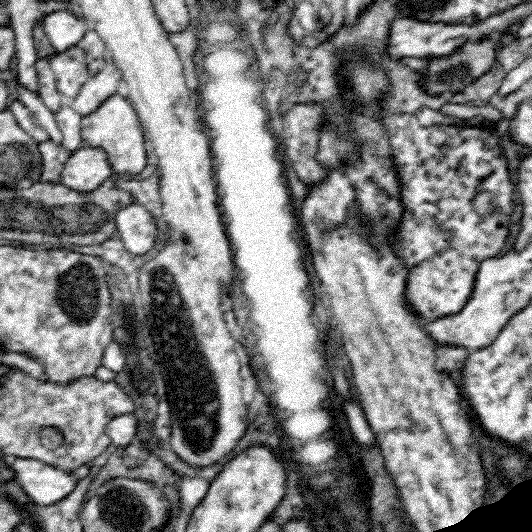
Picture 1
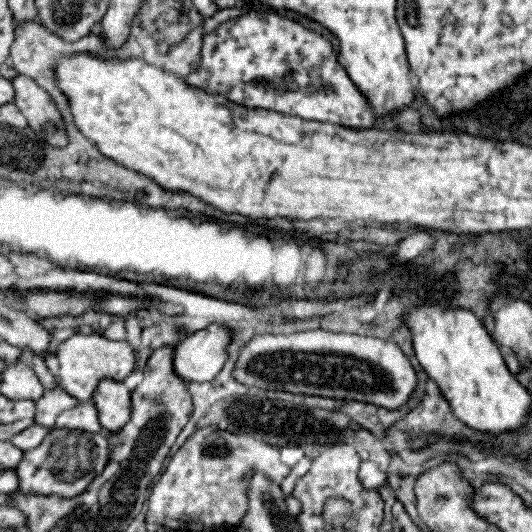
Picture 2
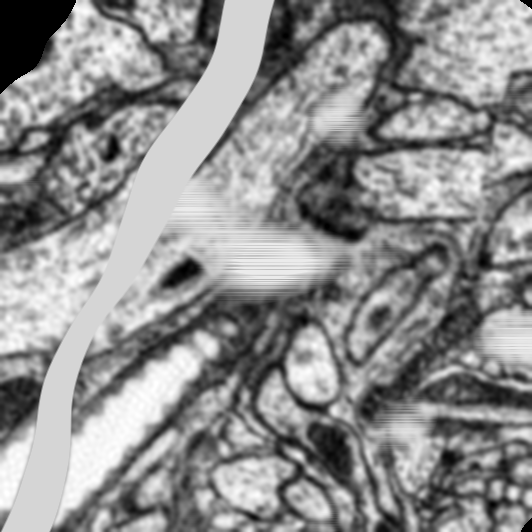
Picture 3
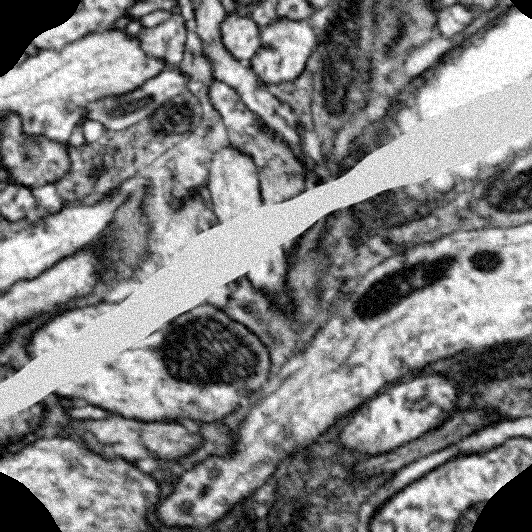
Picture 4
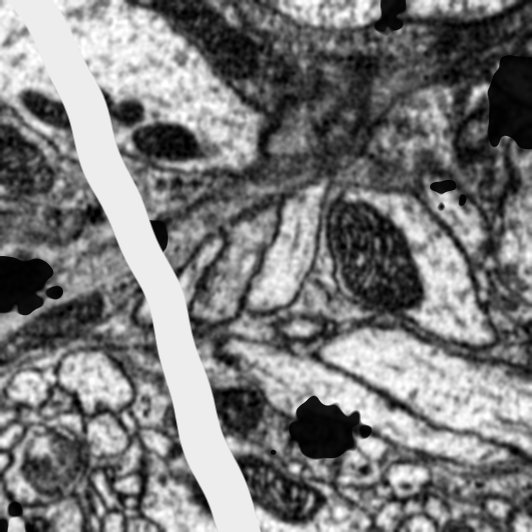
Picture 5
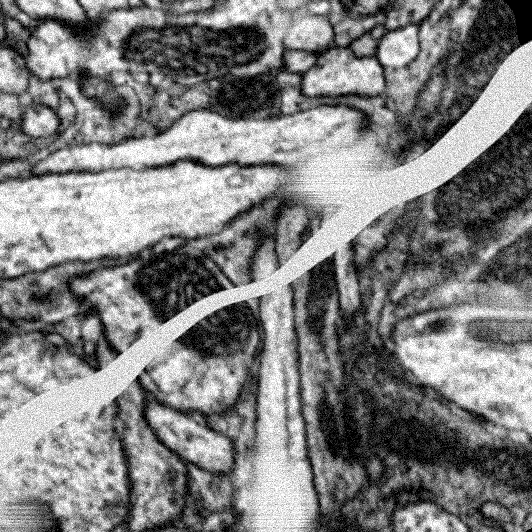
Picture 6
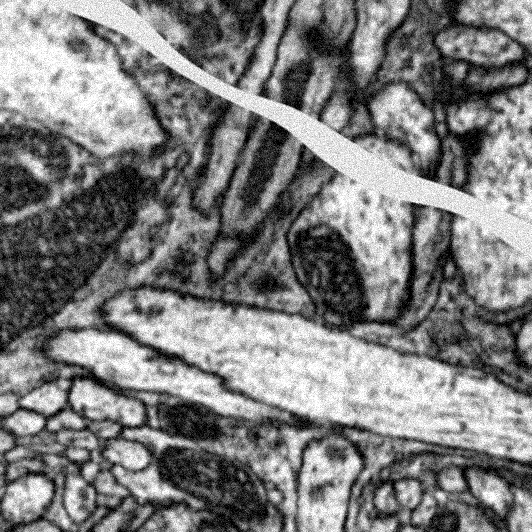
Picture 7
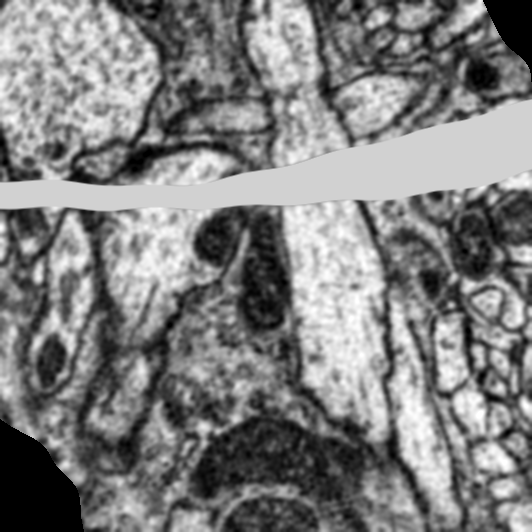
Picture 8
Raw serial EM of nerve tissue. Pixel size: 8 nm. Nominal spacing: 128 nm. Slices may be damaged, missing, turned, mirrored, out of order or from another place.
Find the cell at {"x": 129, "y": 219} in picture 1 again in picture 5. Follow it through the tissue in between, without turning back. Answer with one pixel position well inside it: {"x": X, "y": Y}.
{"x": 286, "y": 263}

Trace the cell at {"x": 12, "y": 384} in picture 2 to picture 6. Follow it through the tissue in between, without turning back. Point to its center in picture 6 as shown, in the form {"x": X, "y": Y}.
{"x": 397, "y": 48}

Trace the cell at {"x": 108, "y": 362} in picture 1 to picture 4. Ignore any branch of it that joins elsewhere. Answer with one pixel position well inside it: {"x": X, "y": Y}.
{"x": 92, "y": 132}

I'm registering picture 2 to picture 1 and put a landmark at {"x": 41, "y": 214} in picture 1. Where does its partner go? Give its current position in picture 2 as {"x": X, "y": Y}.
{"x": 134, "y": 455}

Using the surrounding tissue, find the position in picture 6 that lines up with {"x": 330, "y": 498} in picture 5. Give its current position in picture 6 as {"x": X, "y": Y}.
{"x": 107, "y": 66}

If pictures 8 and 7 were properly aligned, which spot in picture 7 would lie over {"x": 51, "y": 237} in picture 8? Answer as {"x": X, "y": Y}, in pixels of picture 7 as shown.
{"x": 416, "y": 84}

